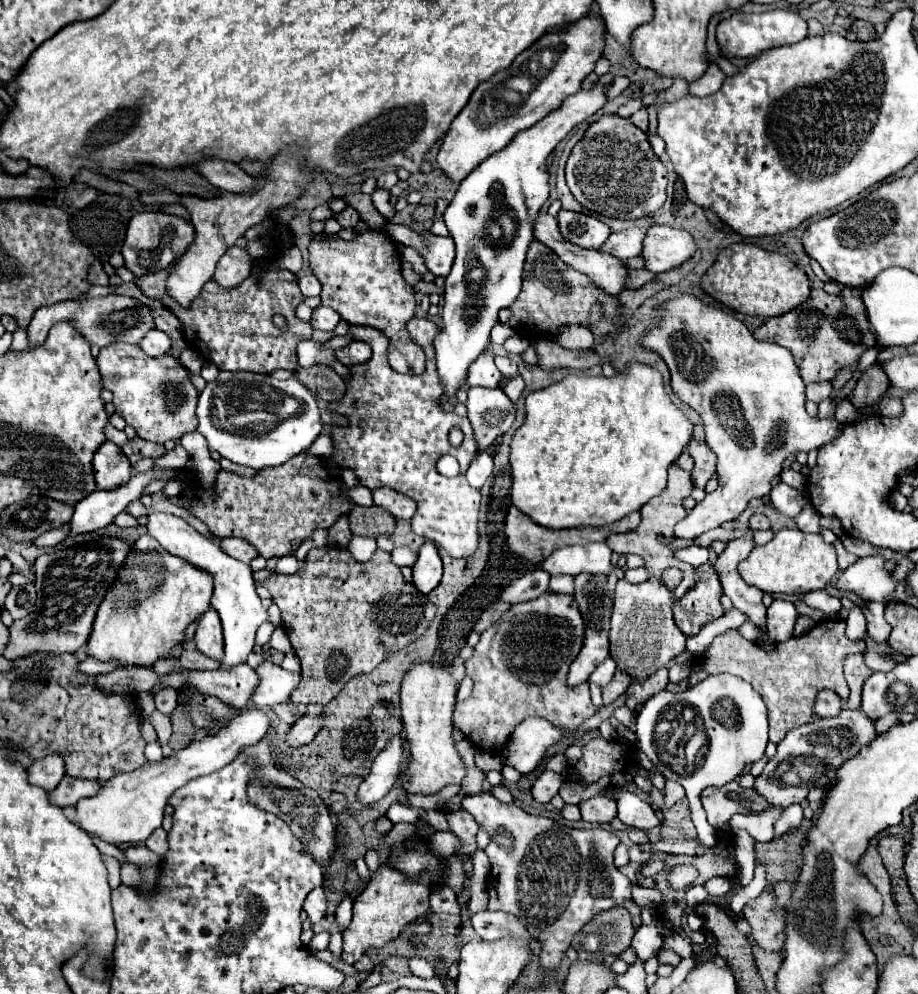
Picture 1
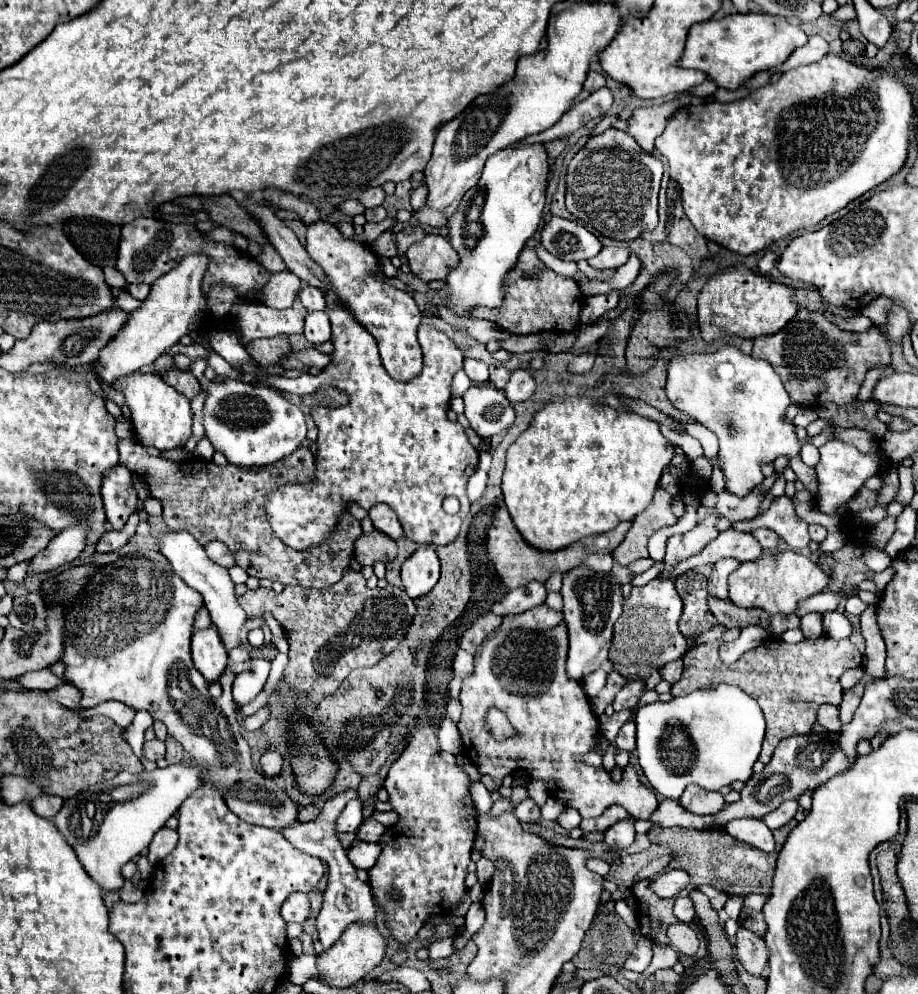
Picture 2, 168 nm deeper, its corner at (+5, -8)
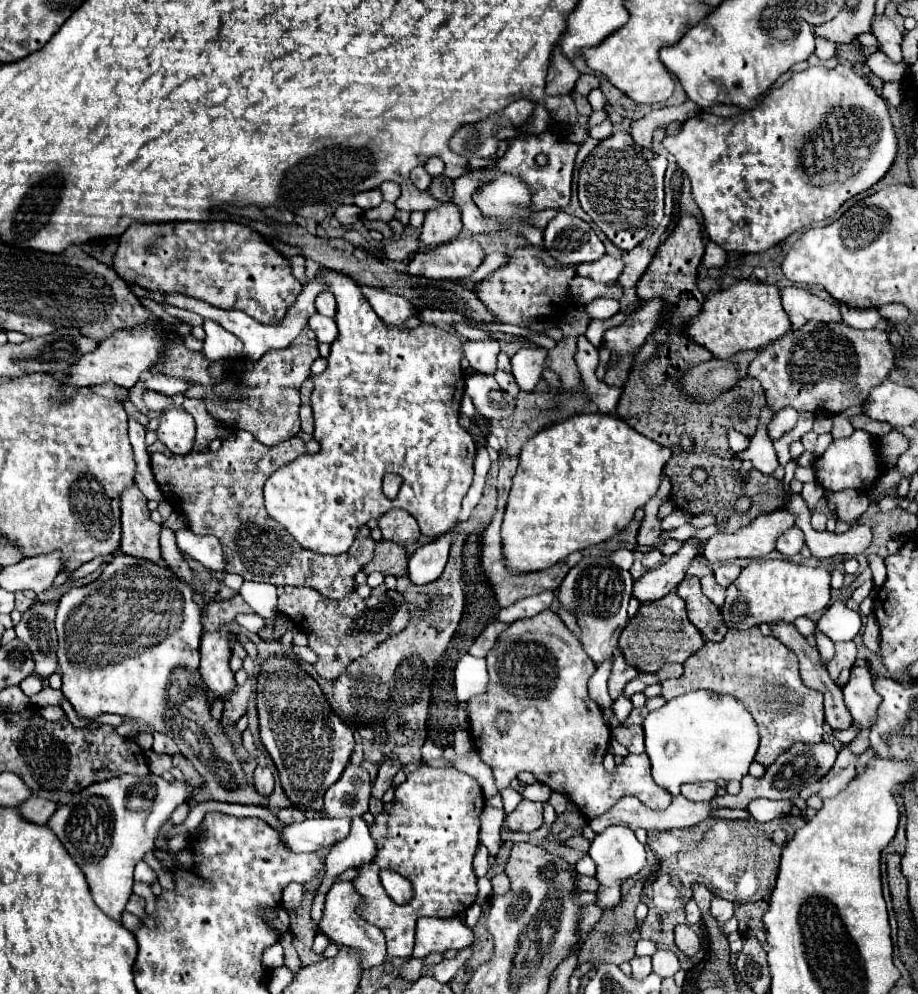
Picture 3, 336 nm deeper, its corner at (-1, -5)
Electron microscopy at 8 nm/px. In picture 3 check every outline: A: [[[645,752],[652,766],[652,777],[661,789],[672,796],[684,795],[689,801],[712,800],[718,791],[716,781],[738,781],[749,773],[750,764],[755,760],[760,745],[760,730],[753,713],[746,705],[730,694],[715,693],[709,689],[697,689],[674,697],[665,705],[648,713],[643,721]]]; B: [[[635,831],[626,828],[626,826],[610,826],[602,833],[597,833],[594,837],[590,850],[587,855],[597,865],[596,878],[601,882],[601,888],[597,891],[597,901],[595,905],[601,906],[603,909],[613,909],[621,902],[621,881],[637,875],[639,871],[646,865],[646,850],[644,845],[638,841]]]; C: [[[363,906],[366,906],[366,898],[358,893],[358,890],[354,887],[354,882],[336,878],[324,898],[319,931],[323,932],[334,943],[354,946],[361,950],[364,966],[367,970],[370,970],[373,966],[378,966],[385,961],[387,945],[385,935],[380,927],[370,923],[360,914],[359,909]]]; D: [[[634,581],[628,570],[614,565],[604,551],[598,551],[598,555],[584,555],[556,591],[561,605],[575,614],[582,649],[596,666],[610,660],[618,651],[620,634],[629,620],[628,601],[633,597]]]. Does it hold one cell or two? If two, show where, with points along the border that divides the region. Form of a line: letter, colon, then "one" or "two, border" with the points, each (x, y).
A: two, border (715, 782), (712, 780), (685, 782), (680, 787), (681, 793)
B: one
C: one
D: one

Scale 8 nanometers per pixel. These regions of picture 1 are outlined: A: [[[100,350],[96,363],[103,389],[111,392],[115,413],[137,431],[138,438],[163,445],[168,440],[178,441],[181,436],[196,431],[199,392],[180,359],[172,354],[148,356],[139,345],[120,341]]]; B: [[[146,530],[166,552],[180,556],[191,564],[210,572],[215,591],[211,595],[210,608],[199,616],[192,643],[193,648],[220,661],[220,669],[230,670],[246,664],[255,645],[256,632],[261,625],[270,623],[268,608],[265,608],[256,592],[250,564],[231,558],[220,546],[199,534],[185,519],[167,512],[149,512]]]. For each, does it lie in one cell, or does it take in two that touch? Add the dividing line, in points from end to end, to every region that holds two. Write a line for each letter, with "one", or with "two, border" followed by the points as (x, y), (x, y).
A: one
B: two, border (210, 607), (218, 615), (221, 624), (223, 653), (220, 660)

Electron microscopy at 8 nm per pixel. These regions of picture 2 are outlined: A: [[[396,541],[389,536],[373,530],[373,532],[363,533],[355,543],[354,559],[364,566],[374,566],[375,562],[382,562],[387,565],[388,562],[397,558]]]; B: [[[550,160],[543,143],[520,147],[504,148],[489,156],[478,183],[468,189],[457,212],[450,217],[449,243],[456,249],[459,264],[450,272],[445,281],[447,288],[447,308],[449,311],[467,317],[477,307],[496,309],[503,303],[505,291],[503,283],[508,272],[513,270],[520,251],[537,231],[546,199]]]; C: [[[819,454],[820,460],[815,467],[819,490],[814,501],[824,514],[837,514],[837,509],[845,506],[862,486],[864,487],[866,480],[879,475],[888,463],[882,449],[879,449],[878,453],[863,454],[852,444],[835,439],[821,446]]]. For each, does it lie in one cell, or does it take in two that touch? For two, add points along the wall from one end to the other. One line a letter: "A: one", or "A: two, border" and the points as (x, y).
A: one
B: one
C: one

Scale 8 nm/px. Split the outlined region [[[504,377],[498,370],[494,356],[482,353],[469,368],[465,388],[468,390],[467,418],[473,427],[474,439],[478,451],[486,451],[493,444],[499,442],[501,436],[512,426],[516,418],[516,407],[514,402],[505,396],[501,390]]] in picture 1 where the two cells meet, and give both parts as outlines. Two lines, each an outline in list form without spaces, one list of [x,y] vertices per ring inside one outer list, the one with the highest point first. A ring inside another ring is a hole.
[[[484,352],[471,364],[465,388],[494,389],[500,387],[503,379],[503,374],[494,362],[494,356]]]
[[[468,387],[467,390],[467,418],[473,427],[478,451],[486,451],[512,426],[516,407],[501,387]]]

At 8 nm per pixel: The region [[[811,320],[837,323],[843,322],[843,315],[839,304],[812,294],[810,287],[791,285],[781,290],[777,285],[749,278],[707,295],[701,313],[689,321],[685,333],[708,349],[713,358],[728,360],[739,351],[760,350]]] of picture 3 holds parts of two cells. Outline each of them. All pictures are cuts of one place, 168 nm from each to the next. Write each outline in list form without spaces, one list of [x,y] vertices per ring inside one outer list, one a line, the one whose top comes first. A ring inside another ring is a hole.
[[[749,278],[705,297],[701,313],[689,321],[685,333],[719,360],[728,360],[739,351],[760,350],[792,330],[790,316],[782,305],[777,285]]]
[[[791,285],[781,290],[782,305],[790,316],[792,330],[814,320],[822,323],[843,322],[839,304],[812,294],[810,287]]]

